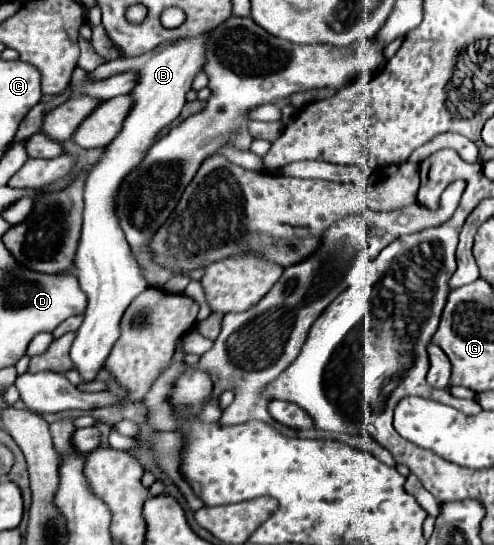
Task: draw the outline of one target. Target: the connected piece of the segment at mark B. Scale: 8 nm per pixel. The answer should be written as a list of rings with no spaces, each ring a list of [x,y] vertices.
[[[207,33],[197,37],[185,37],[179,41],[161,43],[153,51],[133,57],[133,59],[115,59],[99,65],[89,73],[91,81],[101,81],[123,71],[137,71],[139,79],[131,95],[135,97],[135,105],[127,115],[121,133],[105,147],[105,155],[95,165],[85,181],[85,211],[83,211],[83,233],[79,241],[79,249],[75,255],[75,269],[81,289],[85,291],[89,305],[85,311],[83,325],[77,329],[73,345],[71,345],[71,361],[83,383],[89,383],[101,371],[105,359],[109,357],[111,347],[119,339],[119,323],[123,311],[131,305],[131,301],[149,287],[145,277],[141,275],[139,263],[135,261],[127,239],[119,227],[115,215],[115,195],[123,177],[139,165],[139,159],[153,145],[157,133],[175,121],[187,103],[185,95],[191,91],[193,79],[203,71],[205,65],[205,39]]]

